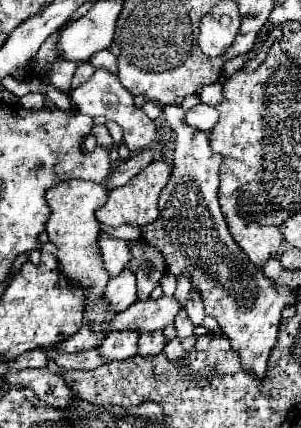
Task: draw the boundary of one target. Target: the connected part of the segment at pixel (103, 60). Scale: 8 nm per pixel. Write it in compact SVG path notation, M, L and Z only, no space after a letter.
M109 49L95 53L95 55L89 59L89 63L95 65L97 69L107 69L107 71L113 71L113 75L117 75L117 59L113 57L113 53L111 53Z

